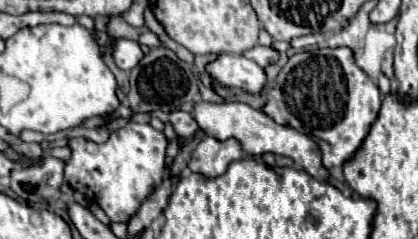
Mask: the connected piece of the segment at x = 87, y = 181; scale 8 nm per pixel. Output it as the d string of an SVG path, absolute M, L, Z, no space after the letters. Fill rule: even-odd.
M129 122L117 132L111 132L103 144L87 138L71 138L67 146L71 156L65 160L65 180L91 204L99 204L113 222L127 222L163 180L167 140L165 134L151 124Z

